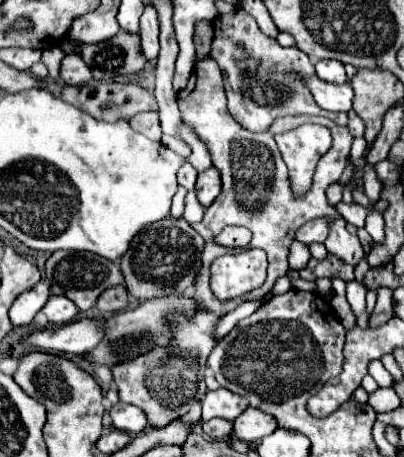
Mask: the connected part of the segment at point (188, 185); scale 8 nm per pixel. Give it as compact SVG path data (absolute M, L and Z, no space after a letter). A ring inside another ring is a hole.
M187 162L187 172L177 172L177 180L185 190L193 192L195 190L195 180L197 180L197 170Z

